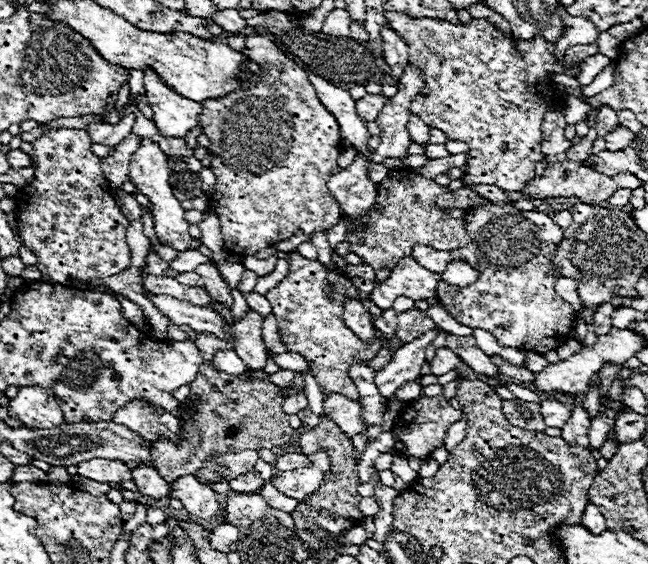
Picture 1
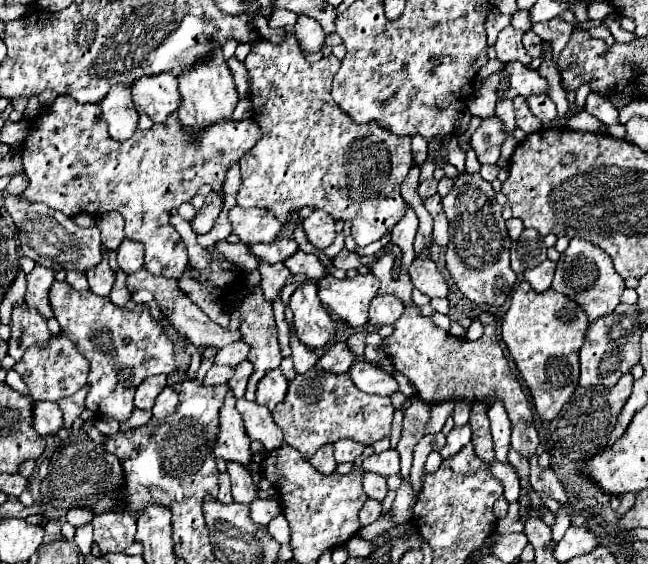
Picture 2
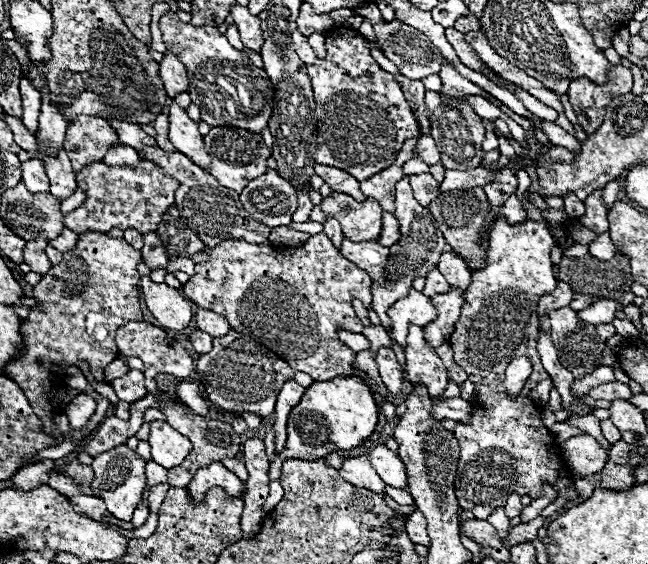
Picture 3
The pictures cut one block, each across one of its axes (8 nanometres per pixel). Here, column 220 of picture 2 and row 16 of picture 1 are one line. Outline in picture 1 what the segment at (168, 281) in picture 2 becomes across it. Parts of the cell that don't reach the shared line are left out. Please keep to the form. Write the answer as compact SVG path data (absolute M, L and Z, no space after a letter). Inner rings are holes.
M332 10L324 20L324 32L330 36L350 36L350 18L346 10Z

